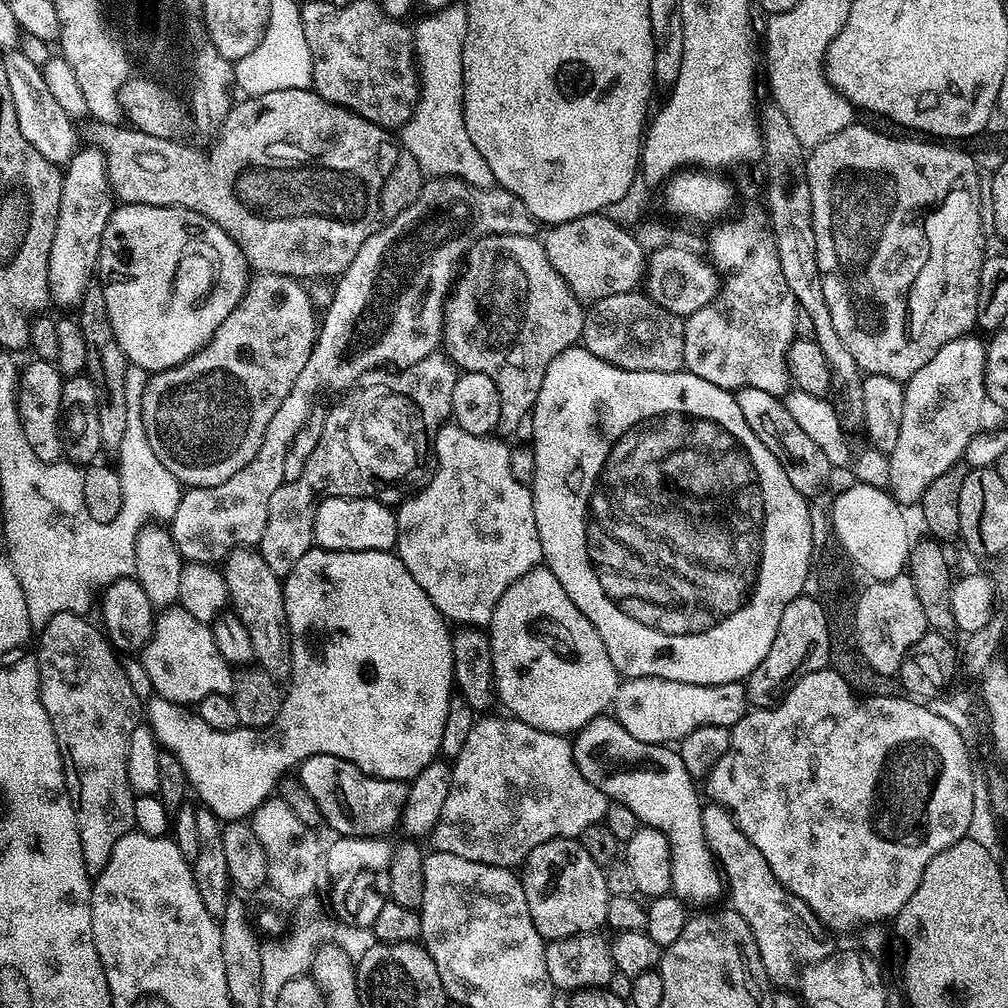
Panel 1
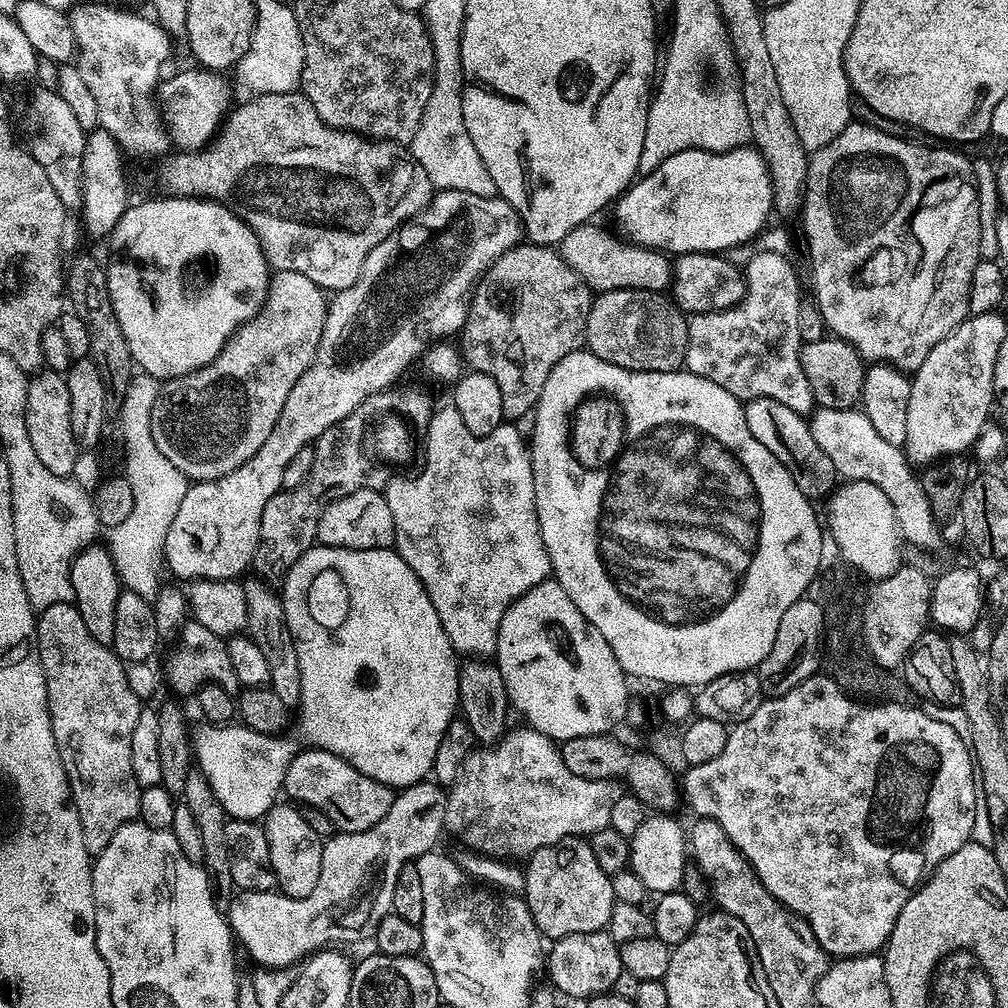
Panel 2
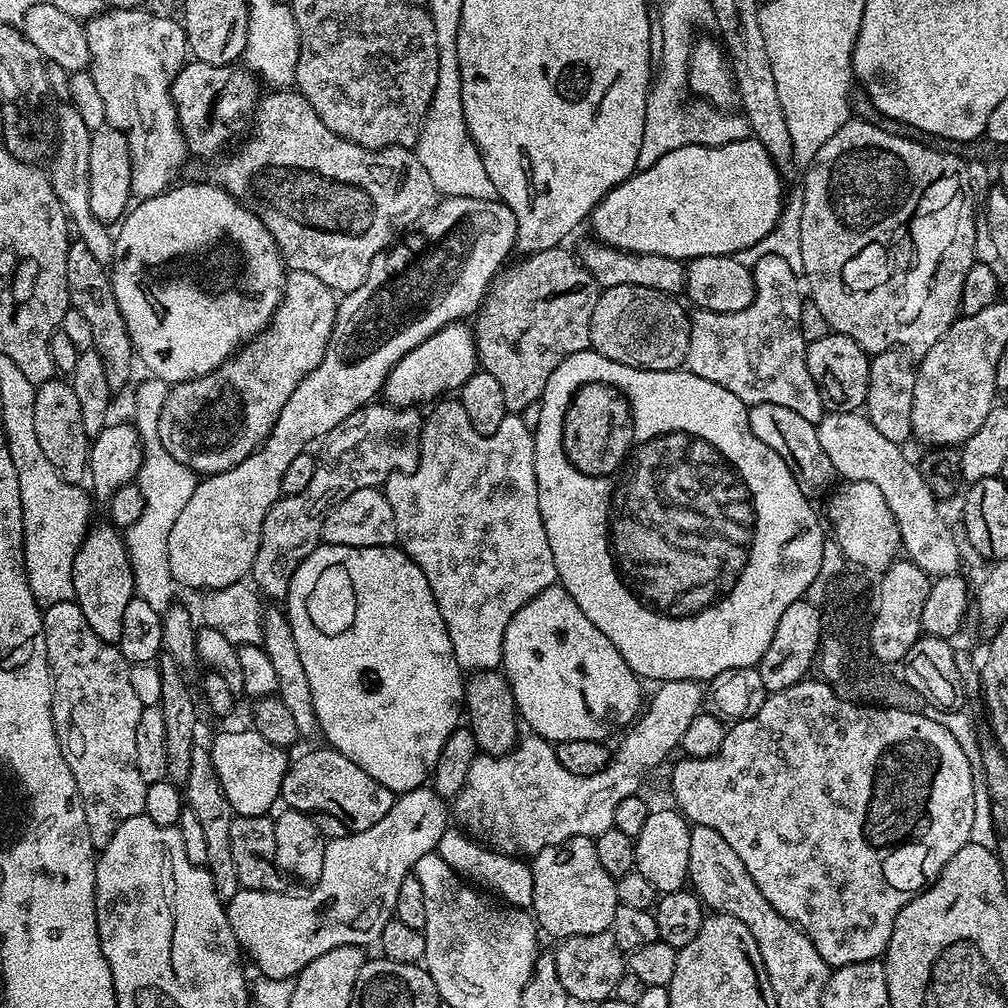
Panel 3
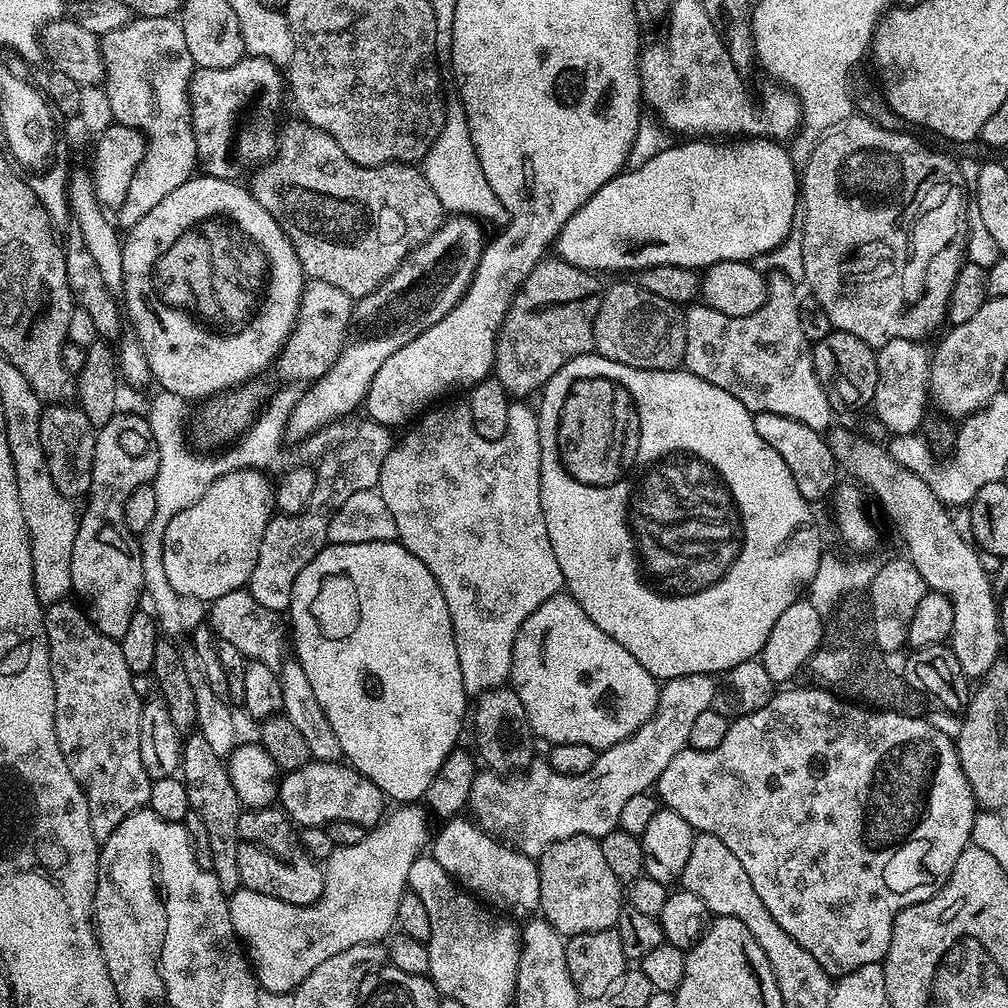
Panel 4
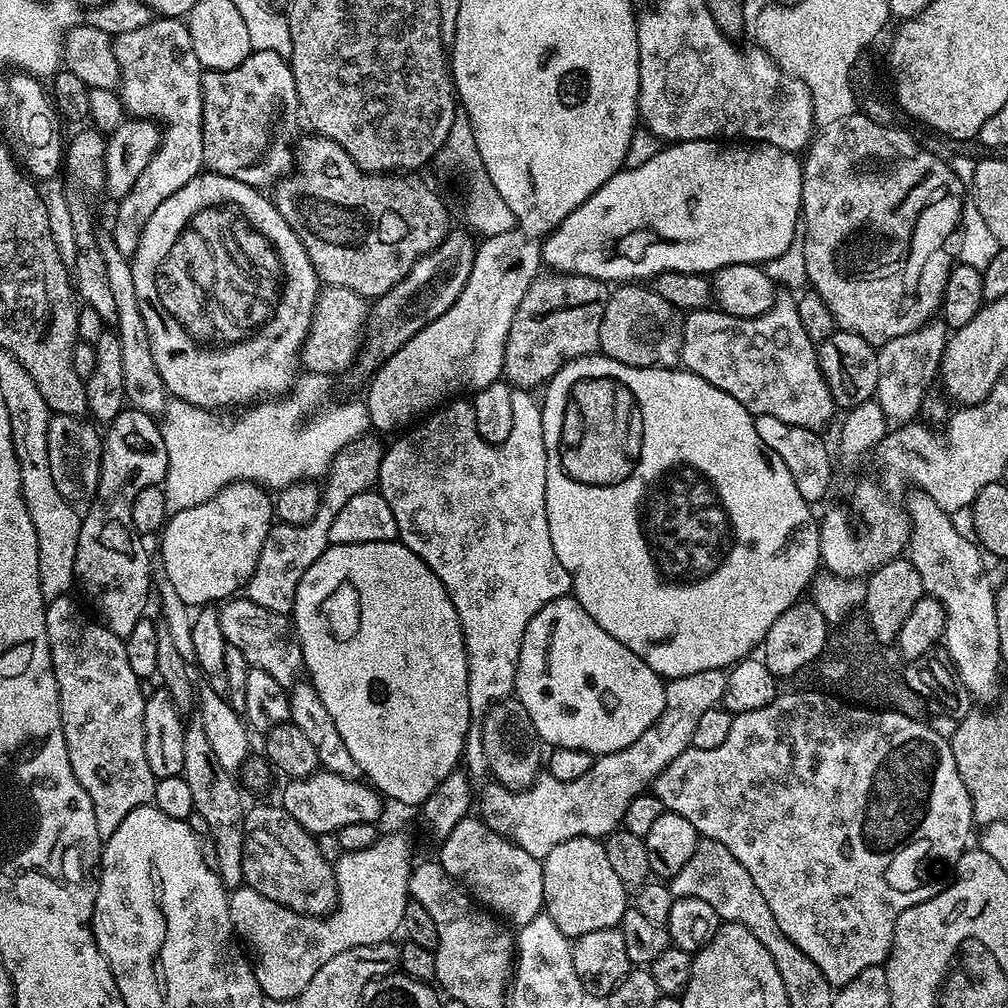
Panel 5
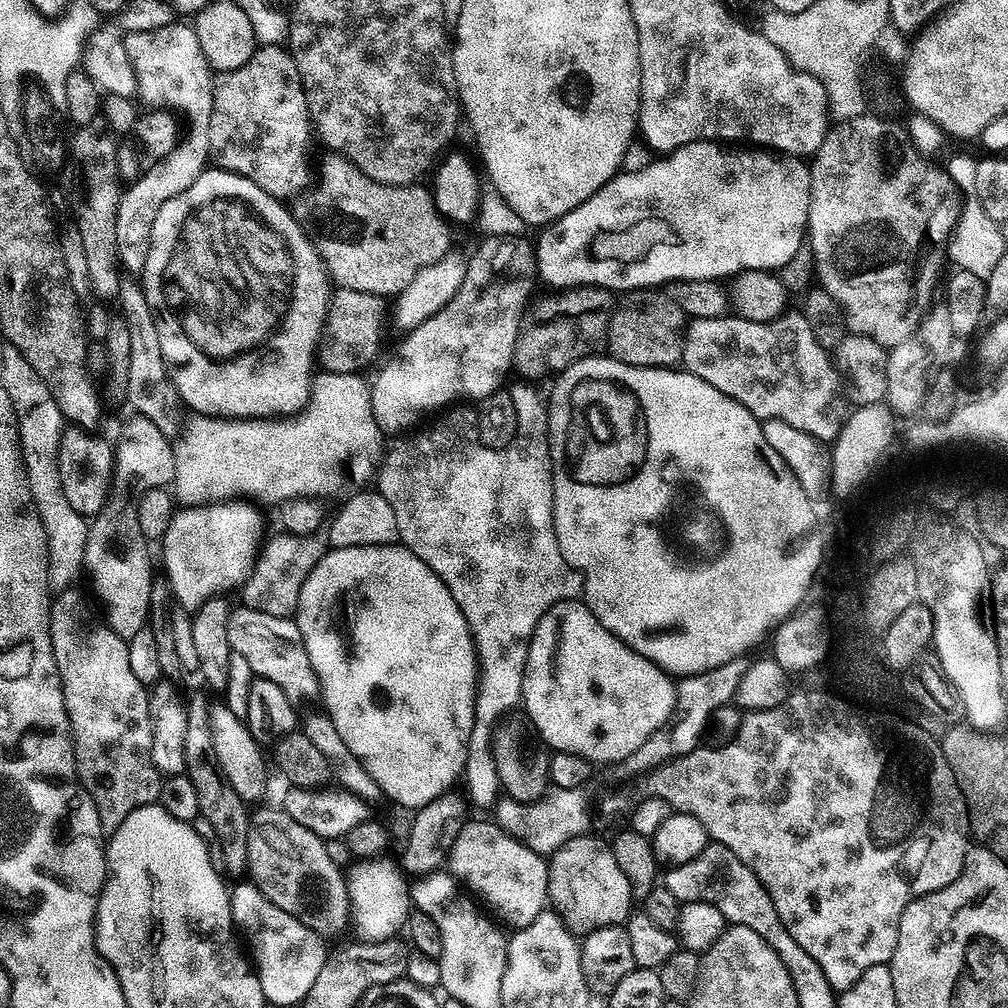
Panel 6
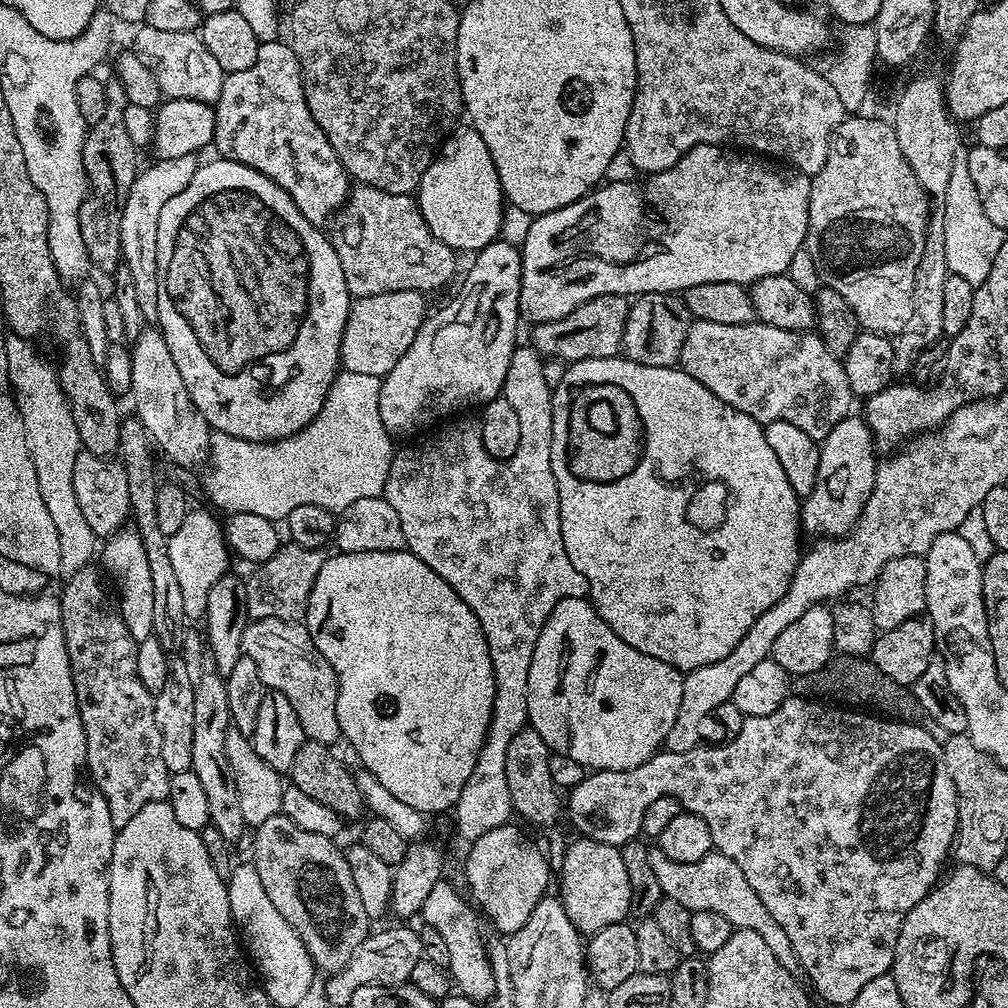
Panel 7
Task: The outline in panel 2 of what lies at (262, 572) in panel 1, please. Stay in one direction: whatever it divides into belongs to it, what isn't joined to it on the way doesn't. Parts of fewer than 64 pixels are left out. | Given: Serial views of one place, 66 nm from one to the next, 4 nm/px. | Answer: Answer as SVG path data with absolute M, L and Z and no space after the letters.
M255 579L243 581L246 594L246 614L248 615L246 632L258 646L258 650L262 650L262 654L270 666L268 684L274 690L274 694L278 694L278 698L282 698L284 705L292 710L299 705L302 694L302 674L298 670L298 650L292 647L292 636L288 633L283 599L277 593L275 596L268 589L271 587L263 579Z

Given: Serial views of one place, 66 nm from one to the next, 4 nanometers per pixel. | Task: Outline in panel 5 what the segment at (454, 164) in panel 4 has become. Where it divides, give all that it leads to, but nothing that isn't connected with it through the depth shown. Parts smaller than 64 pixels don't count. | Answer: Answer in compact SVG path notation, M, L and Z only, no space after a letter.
M463 110L457 111L454 126L450 126L450 134L446 134L446 142L440 147L438 160L439 163L456 164L457 170L464 172L464 188L468 191L469 226L467 227L473 233L481 232L481 237L484 238L504 238L507 237L507 232L517 231L514 210L510 210L510 206L502 202L502 194L494 190L494 182L490 182L490 174L486 174L486 166L478 154L478 142L474 142L474 130Z

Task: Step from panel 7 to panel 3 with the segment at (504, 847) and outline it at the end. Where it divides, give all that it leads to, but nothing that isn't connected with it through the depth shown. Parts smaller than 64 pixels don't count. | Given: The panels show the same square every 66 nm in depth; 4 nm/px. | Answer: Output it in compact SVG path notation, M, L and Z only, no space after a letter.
M456 826L449 827L448 831L442 834L438 851L442 862L446 862L446 866L454 869L465 881L489 893L497 892L492 894L513 908L531 909L534 878L531 867L523 859L495 852L492 848L473 840L467 832Z

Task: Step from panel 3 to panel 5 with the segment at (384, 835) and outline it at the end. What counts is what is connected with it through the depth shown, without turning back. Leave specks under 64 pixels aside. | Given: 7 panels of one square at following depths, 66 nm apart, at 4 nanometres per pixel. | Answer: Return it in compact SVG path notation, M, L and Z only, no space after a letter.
M400 832L381 835L366 850L344 852L334 864L336 904L330 916L332 920L295 912L247 886L235 889L228 897L232 926L254 957L258 986L265 997L296 1000L306 990L306 982L324 965L324 956L334 958L332 952L342 954L342 950L354 946L391 941L392 935L401 931L402 914L410 899L408 859L411 856L412 844Z

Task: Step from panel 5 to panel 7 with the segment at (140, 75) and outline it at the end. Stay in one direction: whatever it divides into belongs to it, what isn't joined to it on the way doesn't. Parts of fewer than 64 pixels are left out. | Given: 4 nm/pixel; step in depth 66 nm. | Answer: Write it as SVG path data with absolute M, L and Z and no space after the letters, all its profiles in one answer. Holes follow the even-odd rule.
M147 26L137 32L140 33L136 36L134 51L140 55L142 62L146 62L146 66L150 66L165 97L190 98L215 105L216 99L222 94L222 82L226 74L196 32L171 32L169 28L158 30ZM195 155L155 163L145 172L143 169L133 182L124 203L124 217L120 226L122 264L130 270L138 296L138 310L148 322L155 322L158 318L158 218L162 214L162 206L166 206L174 194L182 194L182 190L190 186L190 178L194 178L198 167Z

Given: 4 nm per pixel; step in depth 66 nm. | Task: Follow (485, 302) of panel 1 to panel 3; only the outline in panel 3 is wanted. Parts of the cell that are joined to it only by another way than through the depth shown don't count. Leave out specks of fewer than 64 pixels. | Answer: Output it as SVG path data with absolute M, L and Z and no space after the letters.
M557 246L550 250L542 250L534 252L523 257L521 264L516 264L513 268L505 267L493 279L478 311L475 313L474 319L474 335L476 338L476 359L479 367L483 371L494 374L494 379L497 380L498 386L502 386L502 394L506 398L506 406L509 413L524 414L527 413L527 408L537 403L540 397L544 395L546 390L546 382L550 382L550 374L554 374L554 370L558 370L560 363L566 358L570 358L579 352L589 351L590 348L590 318L594 315L594 306L598 302L601 294L601 287L597 284L596 279L592 277L582 265L575 255L572 256L567 252L567 247Z

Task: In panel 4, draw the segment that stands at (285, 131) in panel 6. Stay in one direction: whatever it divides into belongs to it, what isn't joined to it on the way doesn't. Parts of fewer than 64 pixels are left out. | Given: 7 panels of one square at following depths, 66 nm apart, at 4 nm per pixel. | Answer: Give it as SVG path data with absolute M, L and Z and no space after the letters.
M245 55L234 66L196 68L188 81L188 106L199 167L214 178L239 181L244 171L271 157L278 144L276 107L283 96L285 77L266 58Z

